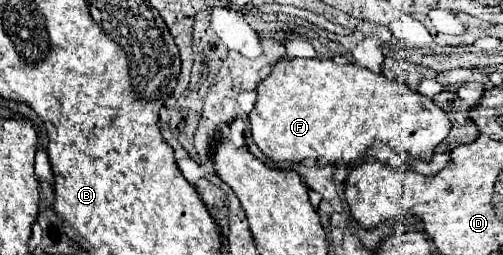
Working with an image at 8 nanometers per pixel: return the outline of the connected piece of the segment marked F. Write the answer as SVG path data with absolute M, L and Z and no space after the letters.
M280 59L270 75L258 83L256 91L256 107L248 113L252 139L258 149L276 163L304 161L310 157L324 159L332 165L350 165L366 155L372 141L384 141L398 151L408 151L412 157L428 161L434 155L434 147L442 143L452 129L450 119L432 99L356 63L338 65L332 59Z

